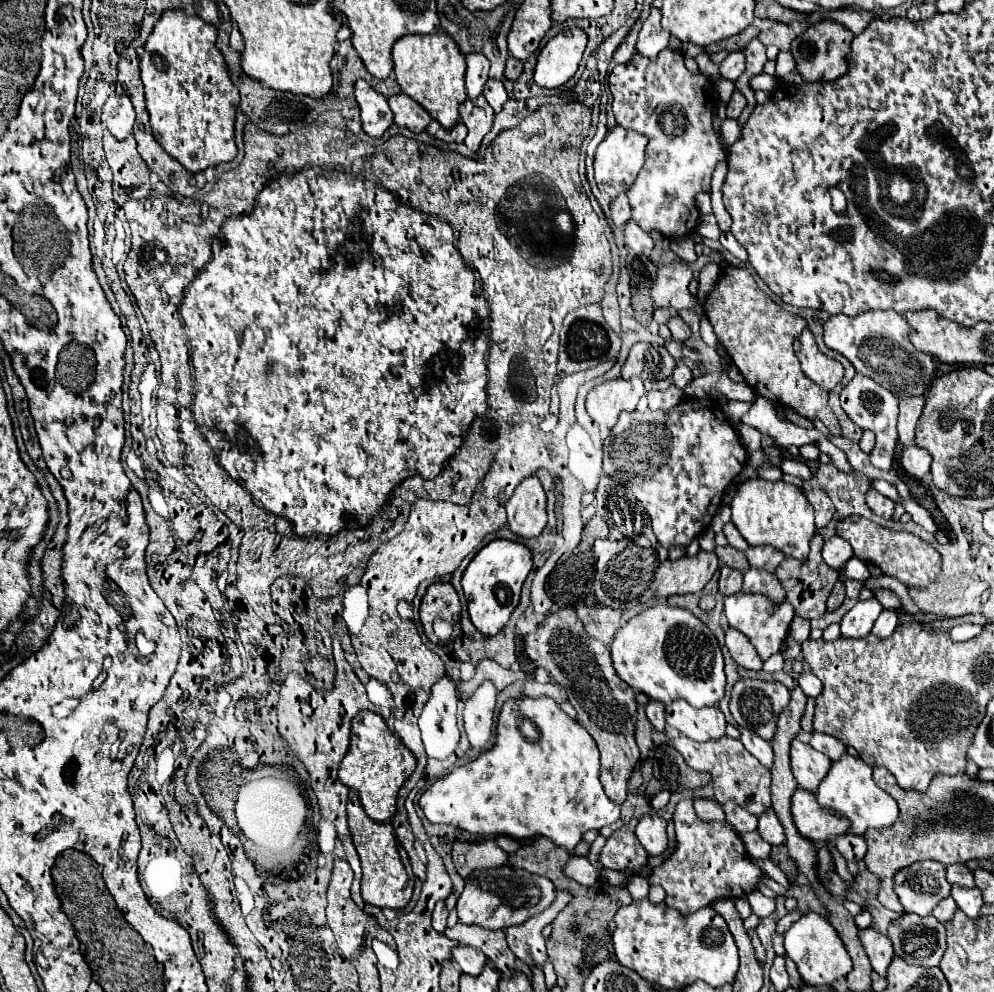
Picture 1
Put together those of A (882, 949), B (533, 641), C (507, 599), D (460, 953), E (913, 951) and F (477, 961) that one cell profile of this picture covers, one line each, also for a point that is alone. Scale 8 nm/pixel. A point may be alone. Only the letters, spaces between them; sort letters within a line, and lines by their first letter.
A
B
C
D F
E

